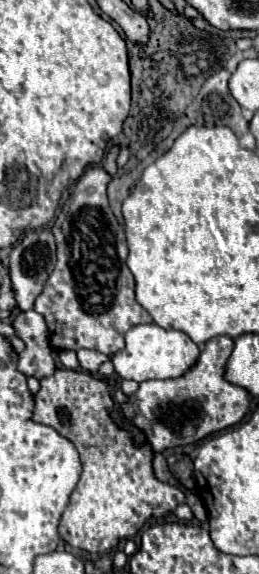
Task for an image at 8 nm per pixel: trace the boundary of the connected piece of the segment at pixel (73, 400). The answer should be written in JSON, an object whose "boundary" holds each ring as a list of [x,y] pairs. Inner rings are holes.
{"boundary":[[[60,368],[40,380],[34,410],[36,422],[54,426],[74,442],[82,462],[80,480],[62,514],[60,536],[74,548],[98,554],[118,548],[122,540],[134,538],[148,518],[164,518],[174,512],[178,502],[184,502],[180,488],[164,484],[154,476],[152,448],[136,448],[128,432],[120,430],[110,418],[110,408],[114,408],[112,390],[112,380],[98,380],[88,372]]]}

